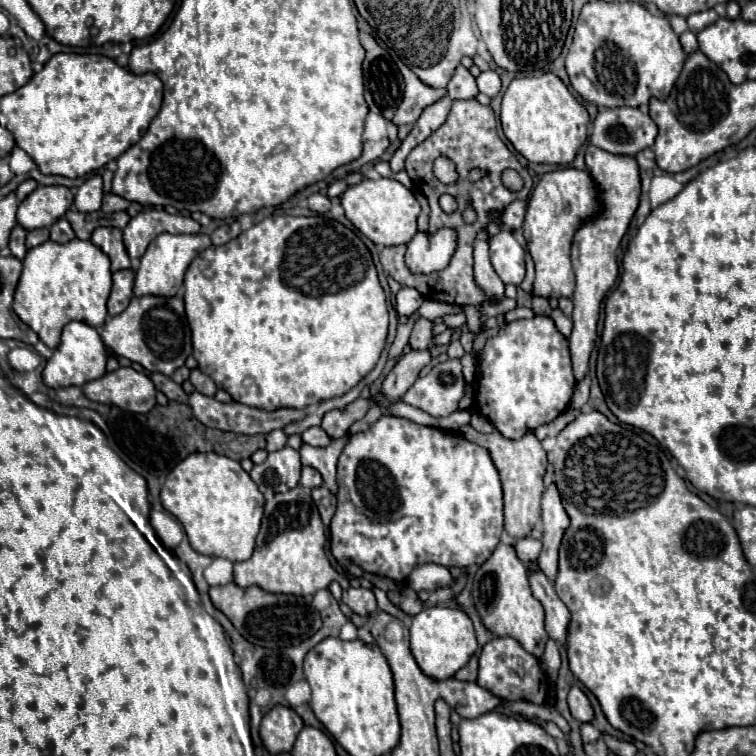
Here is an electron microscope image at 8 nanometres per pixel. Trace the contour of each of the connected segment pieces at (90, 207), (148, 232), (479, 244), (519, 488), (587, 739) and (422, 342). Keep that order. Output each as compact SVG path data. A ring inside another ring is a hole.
M92 175L78 187L74 205L82 213L92 213L92 211L100 209L100 203L102 203L102 177Z
M142 211L124 227L124 245L130 259L140 259L148 243L160 233L198 233L200 223L192 217L170 215L166 211Z
M482 227L476 235L474 241L474 277L476 283L482 287L482 291L490 299L502 299L504 297L504 283L496 275L492 263L490 263L490 253L488 253L488 233L486 227Z
M470 425L462 427L462 435L468 441L474 441L490 451L490 457L500 473L502 489L504 489L504 529L510 537L522 539L528 537L536 521L540 519L540 499L544 493L542 477L546 473L546 451L542 449L542 443L532 435L524 435L520 439L508 439L500 435L498 431L492 431L488 435L474 431Z
M585 723L581 726L581 737L585 743L594 744L601 737L601 732L591 723Z
M420 317L416 323L414 323L414 329L412 329L412 335L410 335L410 347L412 349L430 349L434 345L448 345L450 343L450 335L452 331L446 329L442 335L434 337L432 335L432 327L434 323Z

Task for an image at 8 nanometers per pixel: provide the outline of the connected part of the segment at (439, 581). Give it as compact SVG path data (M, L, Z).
M426 563L412 569L412 575L408 575L408 585L414 591L436 591L440 587L450 585L454 579L446 567L440 567L436 563Z

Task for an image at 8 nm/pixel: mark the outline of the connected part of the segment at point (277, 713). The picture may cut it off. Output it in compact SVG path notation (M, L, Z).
M274 705L260 723L260 737L264 747L272 755L288 753L292 751L292 745L304 727L300 715L292 707L284 705Z

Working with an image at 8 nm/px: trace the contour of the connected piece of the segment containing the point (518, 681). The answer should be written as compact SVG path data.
M494 637L490 639L478 657L480 667L478 667L478 685L492 691L498 697L504 697L508 701L530 701L534 705L544 705L548 697L548 679L544 671L540 669L540 663L534 655L526 653L522 645L512 639L512 637Z

